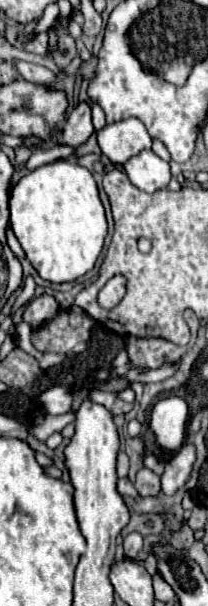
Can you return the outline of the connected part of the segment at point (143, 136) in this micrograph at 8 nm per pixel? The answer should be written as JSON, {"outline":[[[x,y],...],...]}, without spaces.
{"outline":[[[127,118],[97,132],[101,152],[113,164],[125,164],[131,156],[151,148],[151,136],[137,118]]]}

